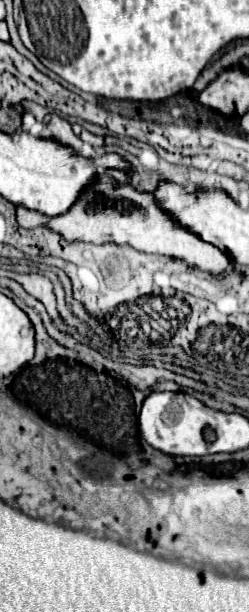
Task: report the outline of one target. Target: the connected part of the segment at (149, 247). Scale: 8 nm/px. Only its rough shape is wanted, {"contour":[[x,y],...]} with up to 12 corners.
{"contour":[[96,173],[48,217],[16,205],[24,229],[128,245],[226,275],[230,255],[152,193]]}

